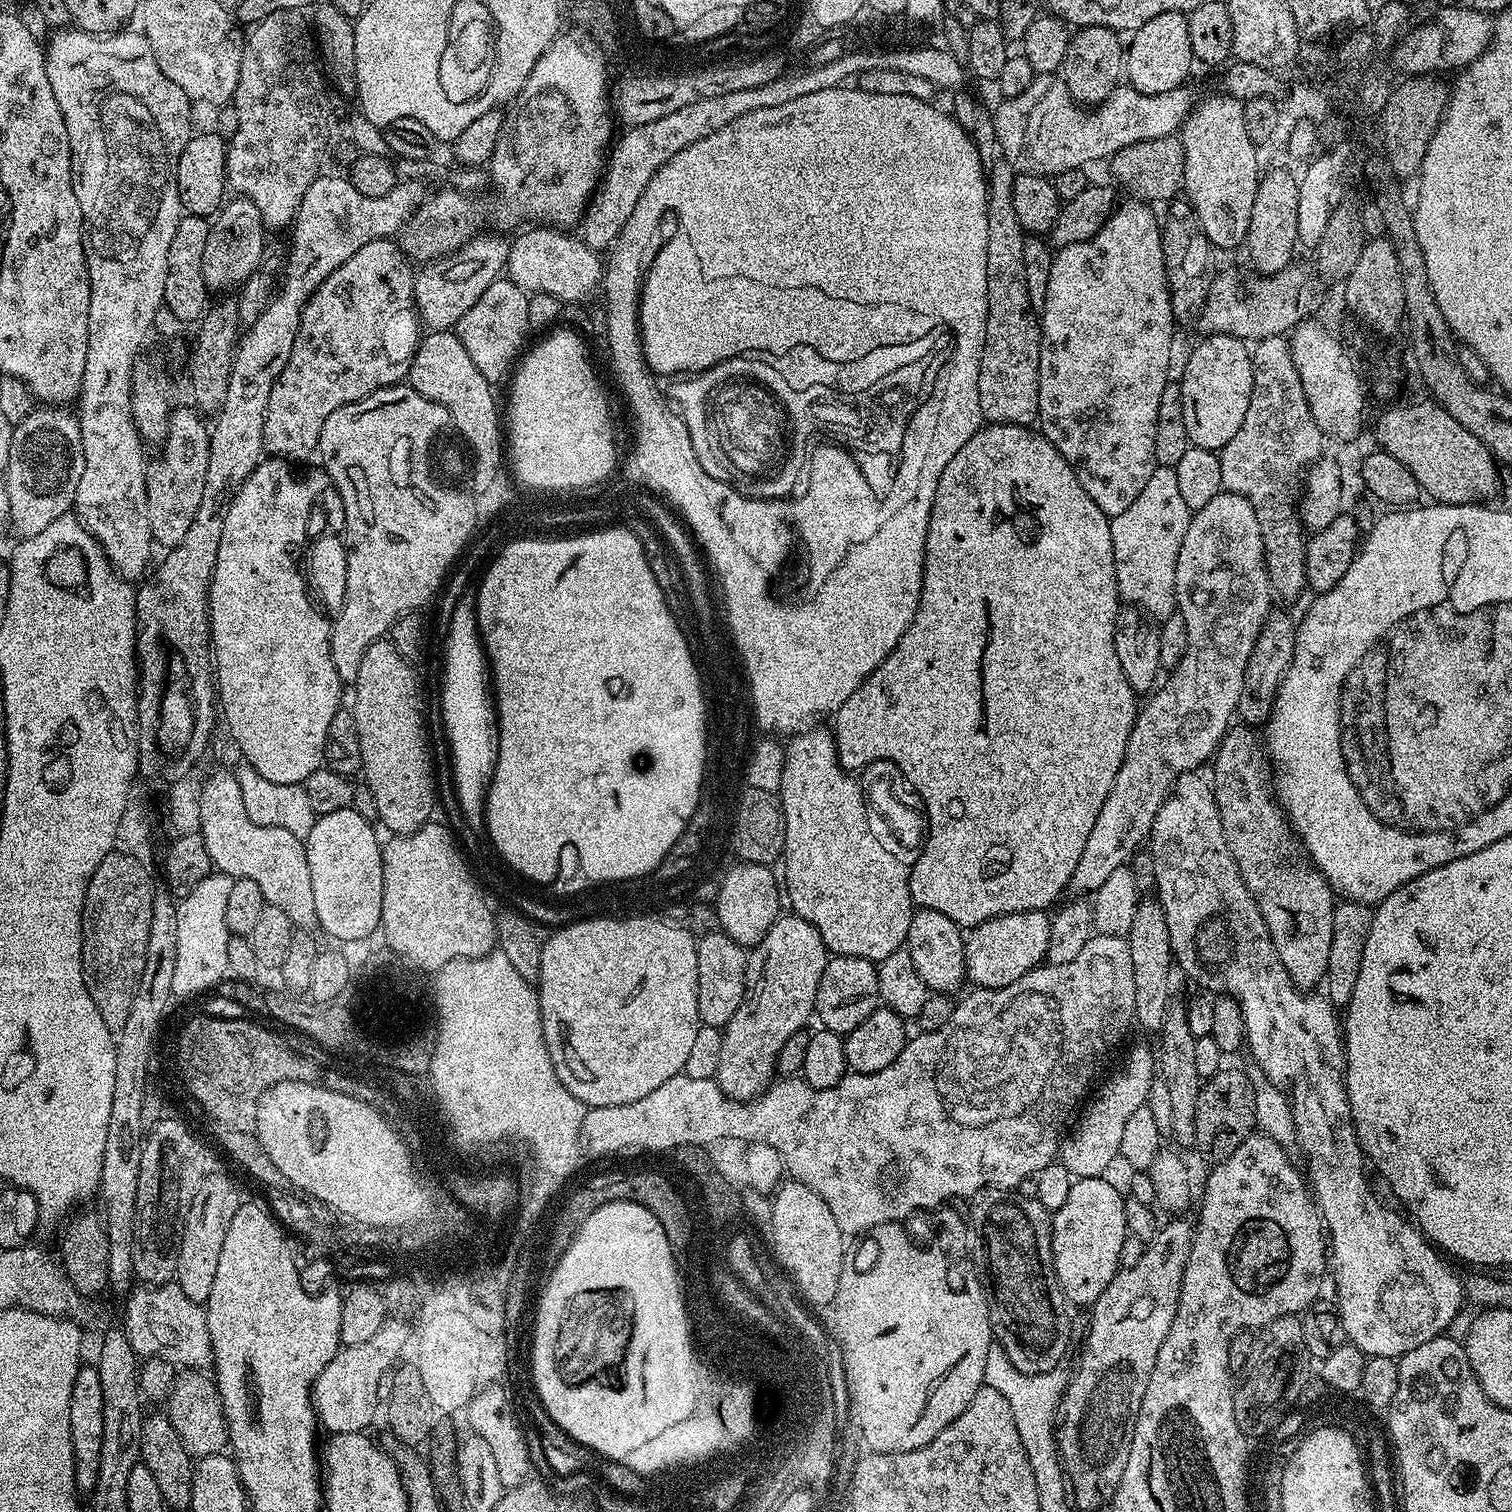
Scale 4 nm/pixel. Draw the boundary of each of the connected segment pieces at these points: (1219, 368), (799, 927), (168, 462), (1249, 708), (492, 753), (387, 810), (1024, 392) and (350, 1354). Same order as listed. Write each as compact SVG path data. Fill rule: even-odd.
M1208 334L1203 339L1189 354L1184 364L1184 377L1178 380L1182 390L1182 414L1186 418L1186 434L1191 447L1219 450L1230 442L1230 438L1234 438L1234 434L1238 434L1242 418L1246 418L1246 406L1250 406L1252 393L1252 354L1245 341L1233 336Z
M795 914L781 915L748 952L742 1006L738 1006L734 1018L730 1018L730 1022L722 1030L722 1058L718 1061L718 1070L714 1077L725 1096L732 1100L754 1100L777 1079L778 1050L782 1050L783 1044L805 1027L804 1023L808 1019L813 1019L818 982L822 982L822 970L826 970L829 959L830 953L822 942L822 934L818 934L813 924Z
M177 407L168 420L168 433L160 457L151 461L147 469L148 485L146 498L150 510L150 530L152 539L164 550L171 550L186 538L186 530L198 514L198 502L202 502L202 486L206 486L206 462L210 462L209 425L204 425L205 417L191 407Z
M1273 610L1268 614L1268 621L1262 626L1258 634L1258 642L1254 642L1254 650L1250 654L1250 662L1246 662L1244 675L1244 693L1236 707L1236 716L1245 725L1263 725L1272 715L1276 703L1276 693L1280 691L1280 682L1283 680L1288 668L1292 665L1294 650L1296 649L1296 630L1298 624L1291 620L1284 612Z
M468 586L451 605L452 621L448 624L448 645L444 648L444 685L438 699L450 753L452 784L463 823L480 834L485 831L487 787L492 783L496 769L500 726L496 718L494 692L490 687L490 665L476 621L476 594L477 589Z
M391 639L375 640L362 658L358 678L354 685L356 697L350 711L358 726L358 746L362 746L362 780L368 785L374 802L378 805L379 823L389 828L389 833L405 836L416 832L433 819L432 807L438 804L437 777L434 775L433 750L430 747L429 725L426 723L426 700L420 697L420 680L411 663L392 644Z
M997 158L986 172L988 178L988 229L986 230L986 286L988 287L988 317L986 318L986 346L982 350L982 366L978 370L978 403L988 424L1037 423L1038 362L1040 361L1040 326L1037 313L1030 306L1026 294L1026 265L1022 262L1022 246L1026 229L1014 214L1014 182L1017 170L1008 160Z
M383 1325L370 1342L341 1347L312 1385L312 1406L316 1410L317 1421L329 1433L356 1433L370 1429L376 1407L379 1409L382 1404L380 1383L394 1368L388 1361L388 1332L390 1326Z

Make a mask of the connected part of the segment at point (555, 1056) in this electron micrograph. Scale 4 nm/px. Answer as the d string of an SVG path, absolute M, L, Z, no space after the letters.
M584 919L577 920L575 923L567 923L563 926L557 927L556 932L552 937L543 941L543 948L541 950L541 970L538 979L538 995L540 998L540 1021L542 1022L542 1034L546 1042L546 1050L550 1054L550 1062L554 1066L554 1074L558 1074L558 1082L562 1082L562 1086L566 1086L566 1090L570 1090L570 1094L578 1102L582 1102L585 1108L594 1108L602 1106L626 1106L630 1102L638 1102L638 1098L646 1098L646 1094L658 1090L658 1086L662 1086L662 1082L670 1082L670 1078L681 1075L686 1066L686 1057L690 1055L690 1049L694 1043L694 1037L698 1034L700 1029L700 1015L698 1014L698 954L696 953L697 937L692 933L680 928L676 924L669 924L667 919L660 924L653 923L651 920L631 920L627 923L613 923L612 921L605 921L603 919Z

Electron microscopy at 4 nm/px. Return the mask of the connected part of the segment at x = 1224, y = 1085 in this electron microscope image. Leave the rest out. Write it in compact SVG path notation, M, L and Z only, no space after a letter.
M1221 1067L1208 1079L1205 1079L1200 1085L1200 1093L1198 1094L1198 1110L1194 1110L1194 1126L1196 1127L1196 1143L1195 1147L1200 1148L1200 1152L1204 1156L1209 1156L1212 1162L1219 1162L1230 1158L1230 1154L1234 1154L1234 1150L1238 1150L1238 1146L1242 1146L1242 1142L1246 1142L1246 1138L1253 1135L1256 1125L1255 1116L1255 1083L1253 1077L1248 1077L1240 1068Z

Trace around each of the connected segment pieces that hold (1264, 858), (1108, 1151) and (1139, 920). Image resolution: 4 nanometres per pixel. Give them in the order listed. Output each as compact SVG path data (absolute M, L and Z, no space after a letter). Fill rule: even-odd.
M1248 726L1236 727L1229 727L1210 764L1212 793L1216 799L1218 814L1222 818L1222 834L1226 834L1226 846L1230 846L1230 854L1242 874L1242 882L1246 882L1270 930L1274 950L1278 950L1278 958L1282 966L1286 966L1286 974L1290 974L1297 988L1312 990L1316 983L1319 985L1323 981L1330 962L1334 893L1327 878L1316 869L1311 856L1300 843L1284 809L1274 799L1274 776L1266 759L1265 749L1256 745L1256 736L1252 733L1255 731Z
M1136 1048L1128 1056L1128 1072L1116 1072L1104 1085L1099 1085L1100 1093L1098 1088L1083 1109L1084 1117L1083 1112L1079 1117L1080 1125L1077 1128L1075 1125L1060 1145L1058 1160L1059 1163L1064 1163L1066 1171L1073 1172L1071 1175L1076 1178L1104 1176L1107 1173L1112 1159L1115 1161L1120 1155L1122 1129L1125 1128L1126 1121L1130 1119L1130 1114L1134 1114L1134 1110L1149 1103L1148 1091L1152 1088L1152 1079L1155 1081L1157 1076L1158 1064L1153 1049L1151 1052L1148 1048Z
M1144 898L1134 910L1134 922L1126 937L1130 946L1130 962L1134 962L1134 1010L1135 1023L1141 1024L1152 1034L1159 1033L1172 1000L1172 972L1174 953L1170 946L1170 930L1166 926L1166 914L1159 899Z

